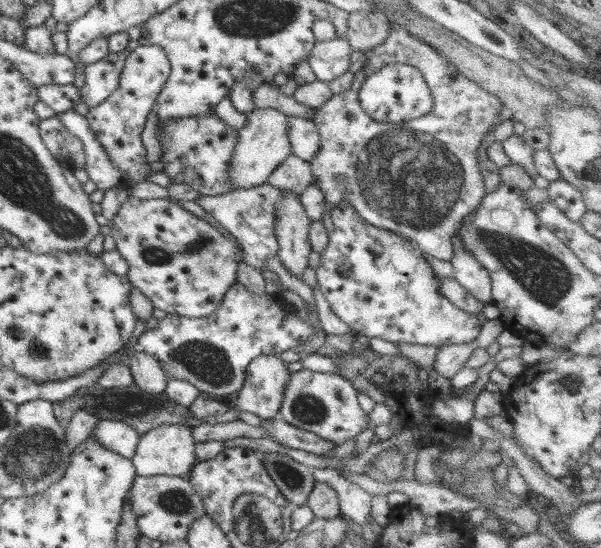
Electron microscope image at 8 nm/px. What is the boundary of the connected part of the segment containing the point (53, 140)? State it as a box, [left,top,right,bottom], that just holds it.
[39,118,86,172]

